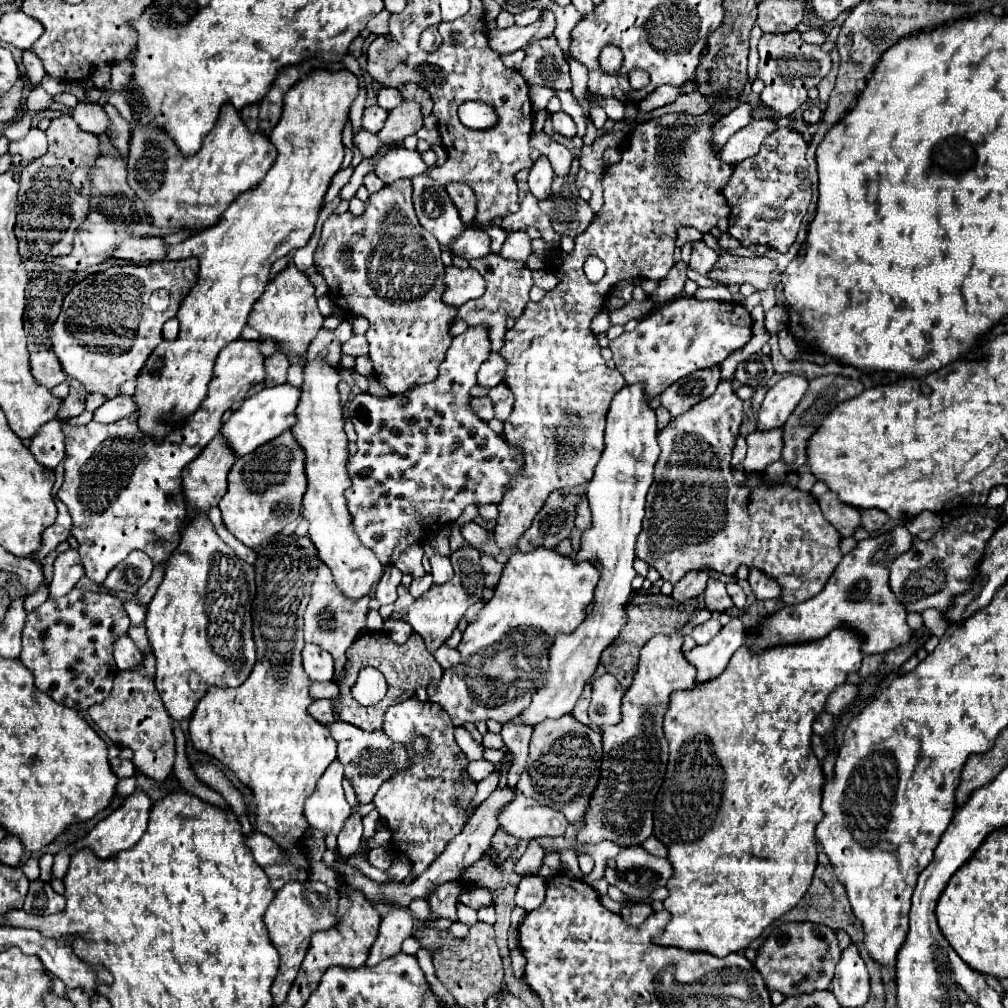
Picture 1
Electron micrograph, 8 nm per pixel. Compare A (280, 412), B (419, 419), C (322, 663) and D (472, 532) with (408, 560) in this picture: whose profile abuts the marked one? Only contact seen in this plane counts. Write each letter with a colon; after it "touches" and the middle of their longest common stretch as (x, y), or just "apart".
A: apart
B: touches (405, 550)
C: apart
D: apart

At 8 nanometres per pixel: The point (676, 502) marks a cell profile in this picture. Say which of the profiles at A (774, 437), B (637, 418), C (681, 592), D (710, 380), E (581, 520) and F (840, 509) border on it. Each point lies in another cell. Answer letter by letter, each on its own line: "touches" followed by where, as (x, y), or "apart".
A: touches (751, 473)
B: touches (647, 492)
C: touches (692, 571)
D: touches (698, 402)
E: apart
F: touches (827, 520)

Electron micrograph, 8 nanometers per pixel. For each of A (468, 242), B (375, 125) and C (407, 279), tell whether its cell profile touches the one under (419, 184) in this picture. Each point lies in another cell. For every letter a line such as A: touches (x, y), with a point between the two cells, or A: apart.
A: touches (456, 237)
B: apart
C: touches (418, 219)

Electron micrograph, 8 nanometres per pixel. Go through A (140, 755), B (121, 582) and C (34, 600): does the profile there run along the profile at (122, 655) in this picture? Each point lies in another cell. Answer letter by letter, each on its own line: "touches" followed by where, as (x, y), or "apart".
A: touches (135, 668)
B: apart
C: apart

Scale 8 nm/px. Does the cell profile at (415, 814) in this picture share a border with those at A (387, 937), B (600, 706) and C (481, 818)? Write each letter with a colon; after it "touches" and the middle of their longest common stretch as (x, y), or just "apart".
A: apart
B: apart
C: touches (443, 850)

